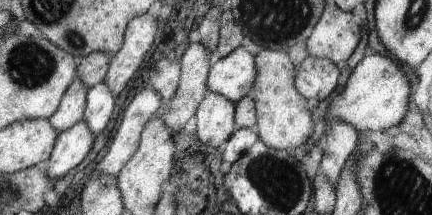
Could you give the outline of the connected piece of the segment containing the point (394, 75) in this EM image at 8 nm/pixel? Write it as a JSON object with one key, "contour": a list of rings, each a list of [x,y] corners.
{"contour":[[[367,47],[363,59],[353,67],[349,79],[345,81],[343,91],[337,97],[333,97],[333,103],[327,107],[323,115],[325,131],[329,131],[333,125],[339,123],[351,125],[359,133],[365,133],[367,129],[385,131],[397,125],[405,115],[407,95],[409,95],[409,85],[403,71],[397,67],[397,61],[393,61],[391,57],[377,55]]]}

